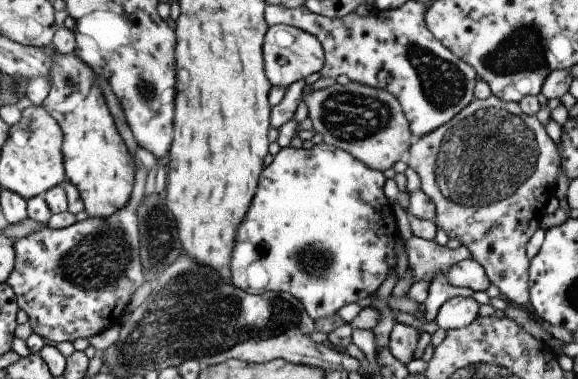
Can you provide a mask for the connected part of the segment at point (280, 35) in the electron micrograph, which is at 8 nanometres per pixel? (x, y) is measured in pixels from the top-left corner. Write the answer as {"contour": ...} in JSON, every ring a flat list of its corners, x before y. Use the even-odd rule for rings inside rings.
{"contour":[[277,24,268,26,262,50,265,76,269,78,271,86,287,88,297,80,305,80,307,76,320,72,323,64,325,64,325,50,323,50,321,42,313,34,292,25]]}

